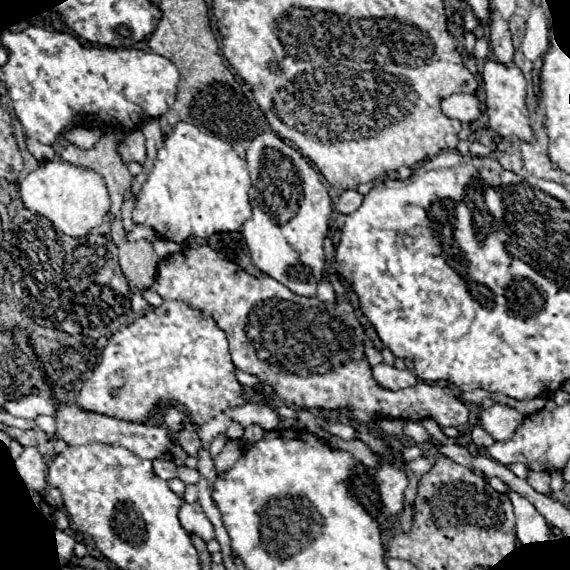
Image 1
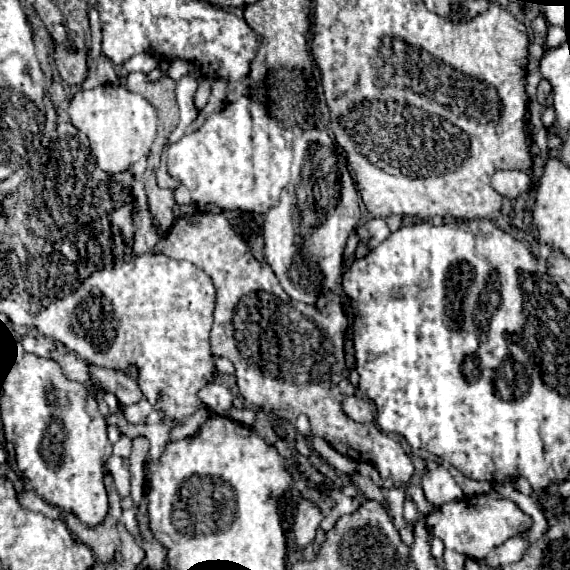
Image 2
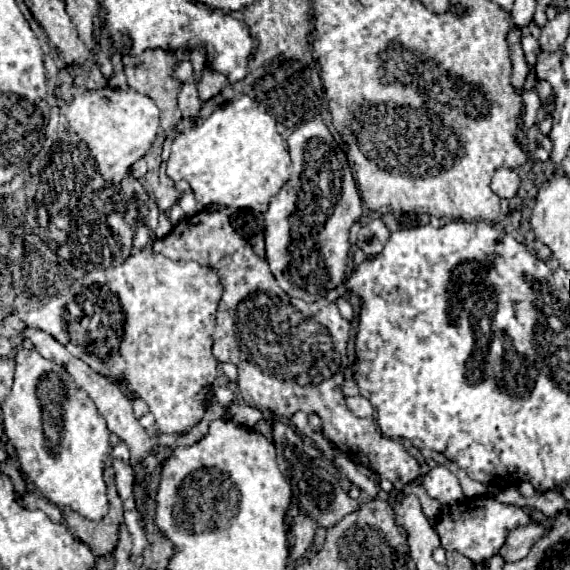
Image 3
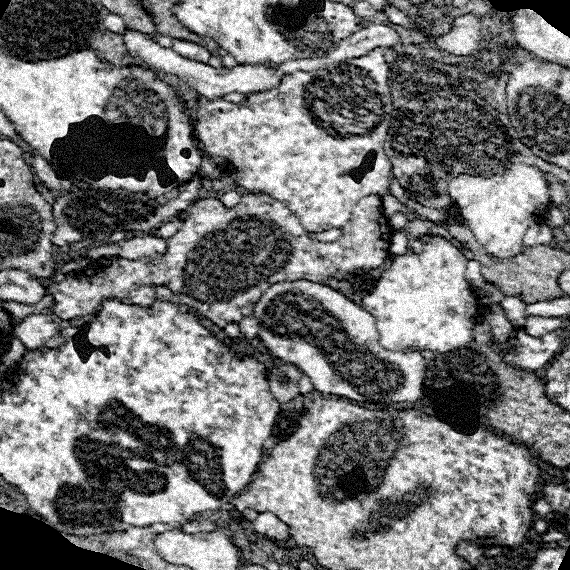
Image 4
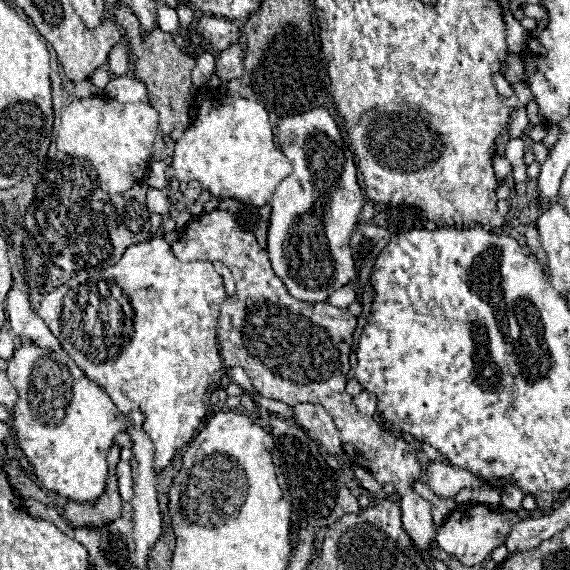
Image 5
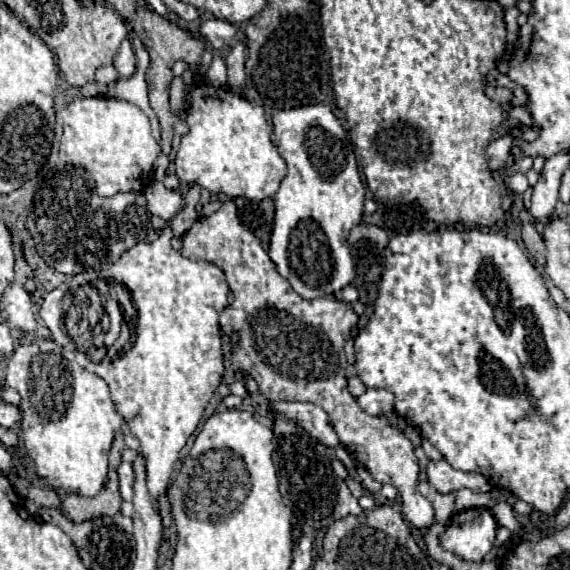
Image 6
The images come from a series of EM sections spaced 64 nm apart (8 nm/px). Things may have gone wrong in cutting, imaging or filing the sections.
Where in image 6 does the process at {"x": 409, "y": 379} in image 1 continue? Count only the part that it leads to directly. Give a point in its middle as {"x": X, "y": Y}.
{"x": 375, "y": 402}

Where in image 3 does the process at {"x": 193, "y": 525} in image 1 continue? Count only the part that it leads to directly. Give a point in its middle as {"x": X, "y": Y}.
{"x": 124, "y": 474}

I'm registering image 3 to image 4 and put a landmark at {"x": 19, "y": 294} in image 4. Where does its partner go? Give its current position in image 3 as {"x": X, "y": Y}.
{"x": 420, "y": 515}

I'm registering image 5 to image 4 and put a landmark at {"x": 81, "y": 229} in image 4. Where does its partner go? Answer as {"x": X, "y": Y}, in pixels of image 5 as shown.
{"x": 333, "y": 491}

